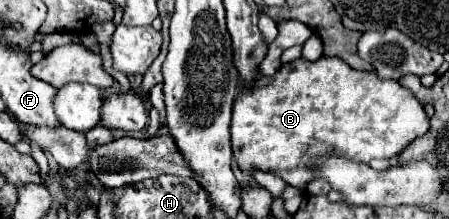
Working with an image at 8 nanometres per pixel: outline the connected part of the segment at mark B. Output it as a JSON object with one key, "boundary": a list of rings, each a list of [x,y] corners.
{"boundary":[[[321,56],[317,62],[305,62],[303,58],[291,62],[291,64],[283,64],[279,68],[279,72],[275,76],[261,76],[257,78],[253,90],[245,90],[243,94],[239,94],[239,98],[235,100],[233,106],[233,118],[231,118],[231,142],[233,142],[233,156],[239,162],[239,168],[245,174],[251,174],[251,164],[255,164],[261,172],[271,172],[275,176],[279,176],[281,180],[285,180],[289,186],[295,186],[299,190],[305,190],[305,186],[313,180],[315,168],[321,164],[321,160],[325,156],[341,156],[341,158],[349,158],[353,162],[369,162],[373,158],[393,158],[397,154],[401,154],[415,138],[423,136],[429,132],[429,116],[425,114],[423,106],[417,102],[417,98],[413,98],[413,94],[409,92],[409,88],[403,88],[399,82],[395,80],[381,80],[375,72],[357,72],[353,70],[349,64],[341,62],[339,58],[325,58]]]}

